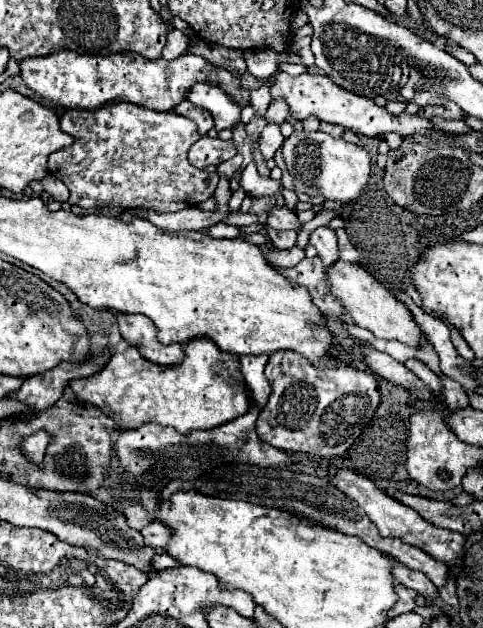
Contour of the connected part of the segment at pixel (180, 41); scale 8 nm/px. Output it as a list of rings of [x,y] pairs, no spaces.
[[[172,29],[168,33],[168,37],[166,37],[166,45],[162,49],[162,57],[164,59],[176,59],[186,51],[186,47],[188,47],[188,37],[182,31]]]

